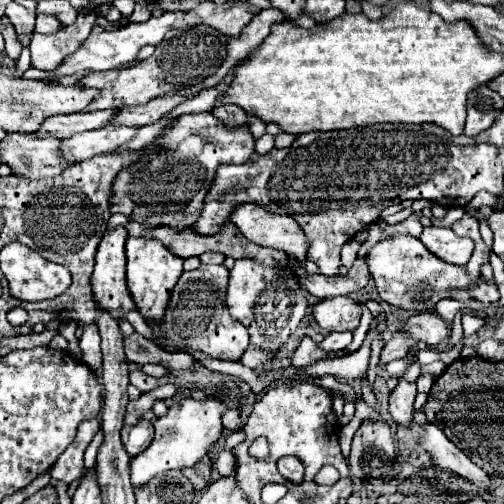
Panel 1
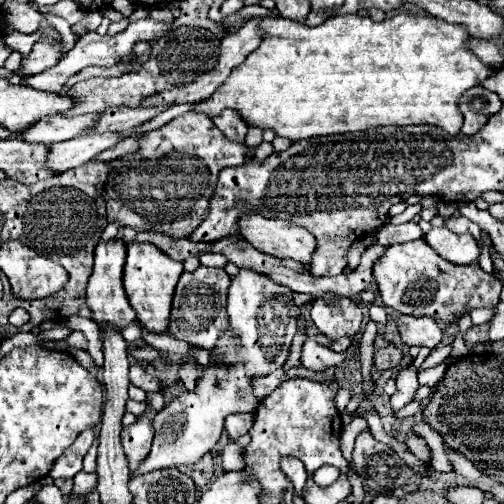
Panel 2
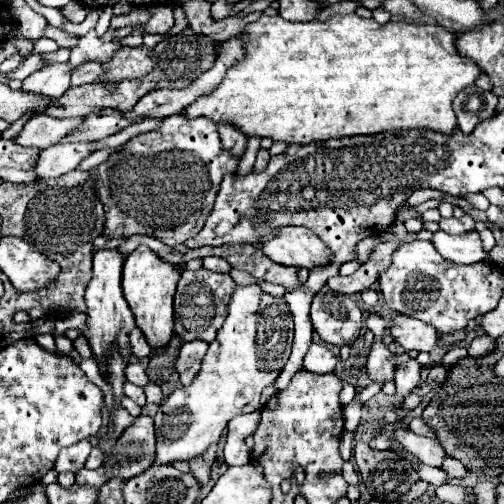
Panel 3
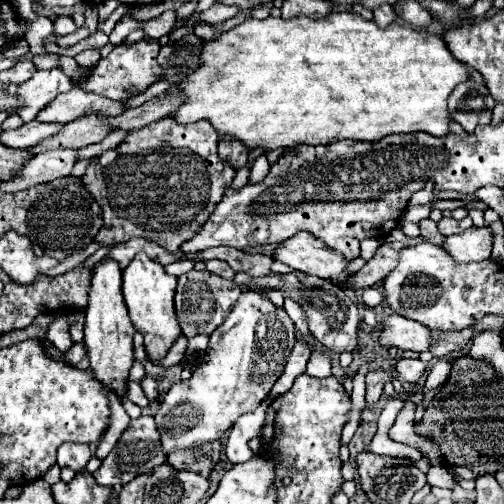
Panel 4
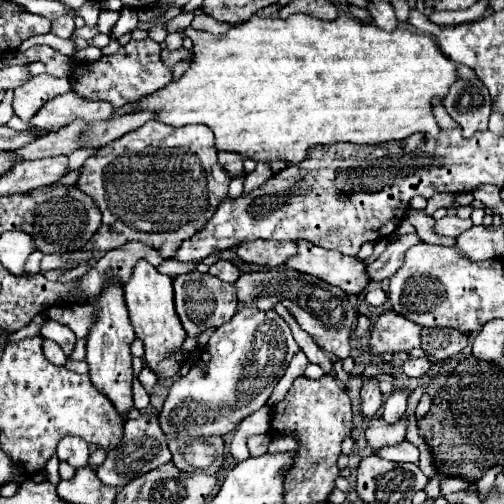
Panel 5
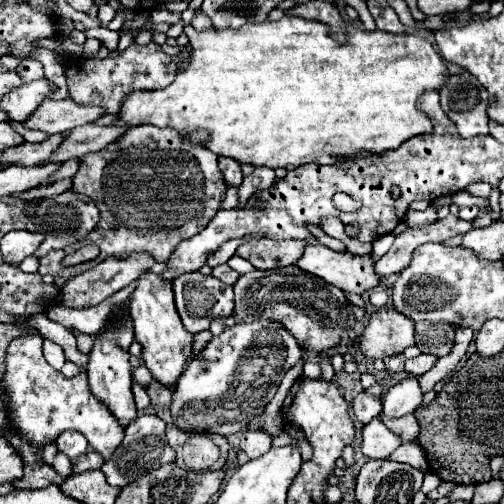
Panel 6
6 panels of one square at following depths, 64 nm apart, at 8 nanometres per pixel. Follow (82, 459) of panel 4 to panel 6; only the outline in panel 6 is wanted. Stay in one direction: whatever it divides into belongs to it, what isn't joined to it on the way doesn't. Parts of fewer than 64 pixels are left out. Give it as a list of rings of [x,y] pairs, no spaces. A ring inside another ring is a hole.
[[[62,432],[56,438],[56,446],[68,458],[76,458],[88,450],[88,442],[84,440],[84,436],[80,436],[80,432]]]

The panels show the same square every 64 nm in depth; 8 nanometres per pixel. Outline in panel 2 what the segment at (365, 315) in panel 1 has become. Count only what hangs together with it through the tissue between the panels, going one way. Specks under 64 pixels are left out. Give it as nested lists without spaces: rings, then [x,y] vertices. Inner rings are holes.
[[[308,338],[308,342],[302,348],[300,362],[302,362],[304,368],[308,368],[312,372],[324,372],[328,368],[334,368],[334,366],[342,364],[349,352],[358,348],[358,344],[352,343],[346,352],[338,353],[330,350],[330,348],[326,348],[326,346],[320,346],[312,338]]]

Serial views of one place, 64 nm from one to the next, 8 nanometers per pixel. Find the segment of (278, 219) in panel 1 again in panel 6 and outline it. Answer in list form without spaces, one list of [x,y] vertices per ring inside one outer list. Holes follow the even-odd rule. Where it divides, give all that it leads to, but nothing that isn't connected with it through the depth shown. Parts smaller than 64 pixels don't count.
[[[306,246],[304,256],[296,262],[304,272],[314,274],[328,284],[362,294],[380,284],[380,276],[374,272],[372,256],[354,256],[350,252],[334,252],[326,246]]]

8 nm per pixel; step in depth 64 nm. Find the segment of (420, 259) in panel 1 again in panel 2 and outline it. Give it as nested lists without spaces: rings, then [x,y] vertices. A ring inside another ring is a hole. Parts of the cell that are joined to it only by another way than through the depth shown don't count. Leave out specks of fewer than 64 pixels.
[[[424,238],[388,246],[374,268],[374,278],[386,306],[408,316],[428,316],[442,324],[454,324],[474,308],[496,306],[502,282],[496,274],[486,274],[478,262],[458,266],[438,256]]]

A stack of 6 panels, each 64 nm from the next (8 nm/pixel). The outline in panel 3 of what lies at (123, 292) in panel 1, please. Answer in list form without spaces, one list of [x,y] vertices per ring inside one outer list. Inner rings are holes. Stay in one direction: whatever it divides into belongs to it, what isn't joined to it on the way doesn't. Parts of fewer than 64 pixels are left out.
[[[116,250],[96,252],[94,254],[94,276],[90,280],[90,286],[86,288],[88,326],[84,330],[84,336],[88,338],[92,356],[98,362],[102,376],[104,376],[104,352],[108,352],[112,344],[116,344],[116,348],[124,348],[124,360],[130,360],[132,356],[128,334],[136,324],[134,324],[134,314],[130,312],[126,298],[122,296],[122,264],[124,264],[124,258]]]

